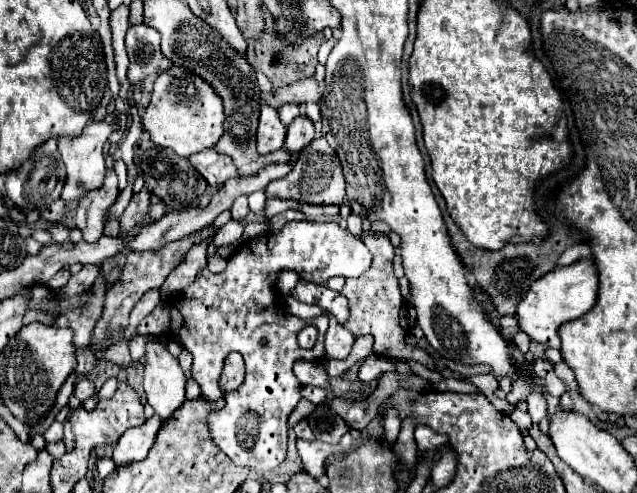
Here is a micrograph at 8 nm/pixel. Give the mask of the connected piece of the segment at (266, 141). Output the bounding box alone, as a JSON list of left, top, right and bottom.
[256,106,286,154]

